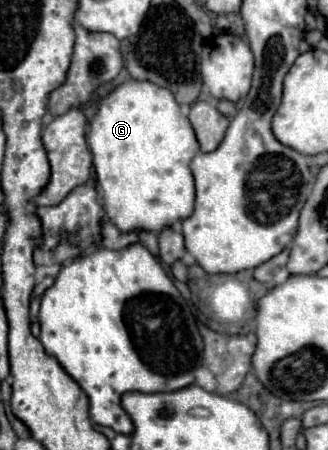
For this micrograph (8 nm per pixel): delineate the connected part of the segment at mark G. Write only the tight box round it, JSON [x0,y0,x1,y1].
[88,80,200,232]

